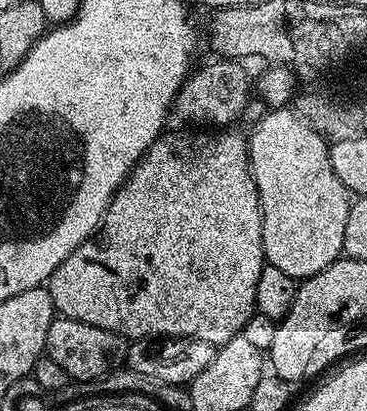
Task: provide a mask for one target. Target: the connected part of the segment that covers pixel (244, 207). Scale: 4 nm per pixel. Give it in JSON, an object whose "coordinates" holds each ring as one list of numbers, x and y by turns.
{"coordinates":[[175,130,166,131,157,137,150,148,141,156,140,162,129,171,129,177,122,182,105,212,105,219,95,238,80,244,56,270,49,275,47,287,54,309,75,322,87,322,87,326,99,326,99,330,111,330,130,341,142,340,148,336,174,336,175,338,199,338,215,345,226,344,241,334,257,307,255,285,264,270,263,226,261,225,261,203,255,186,255,178,249,169,249,142,246,133,233,130]]}

